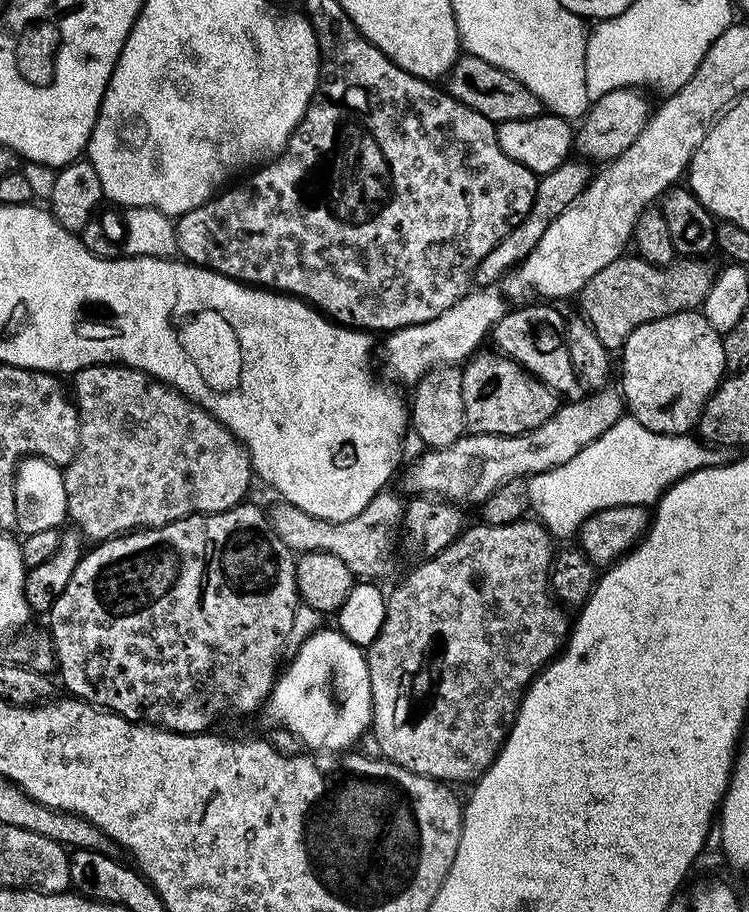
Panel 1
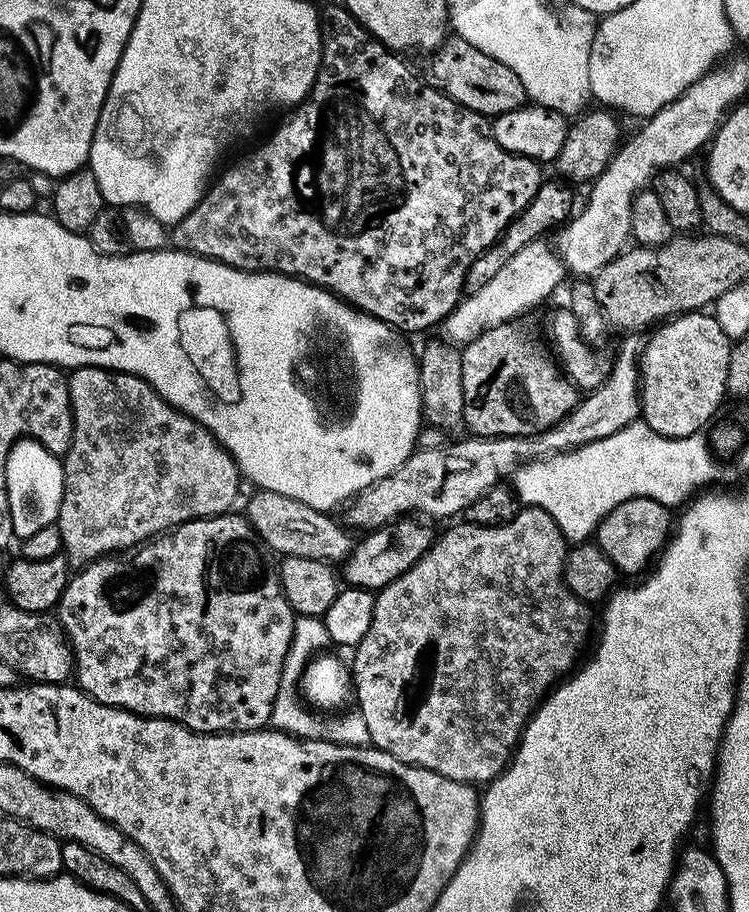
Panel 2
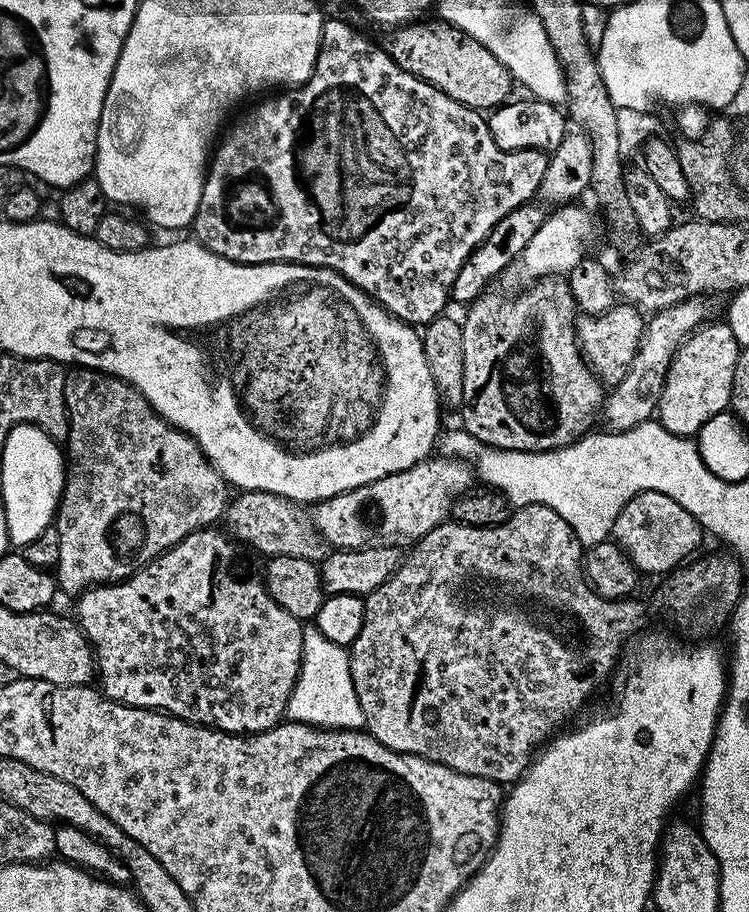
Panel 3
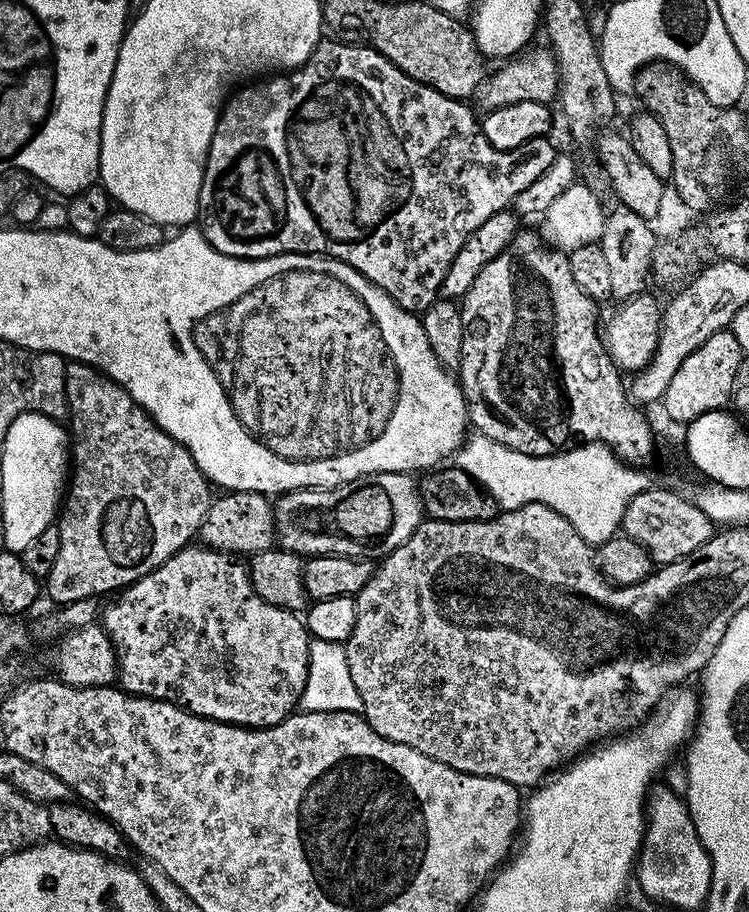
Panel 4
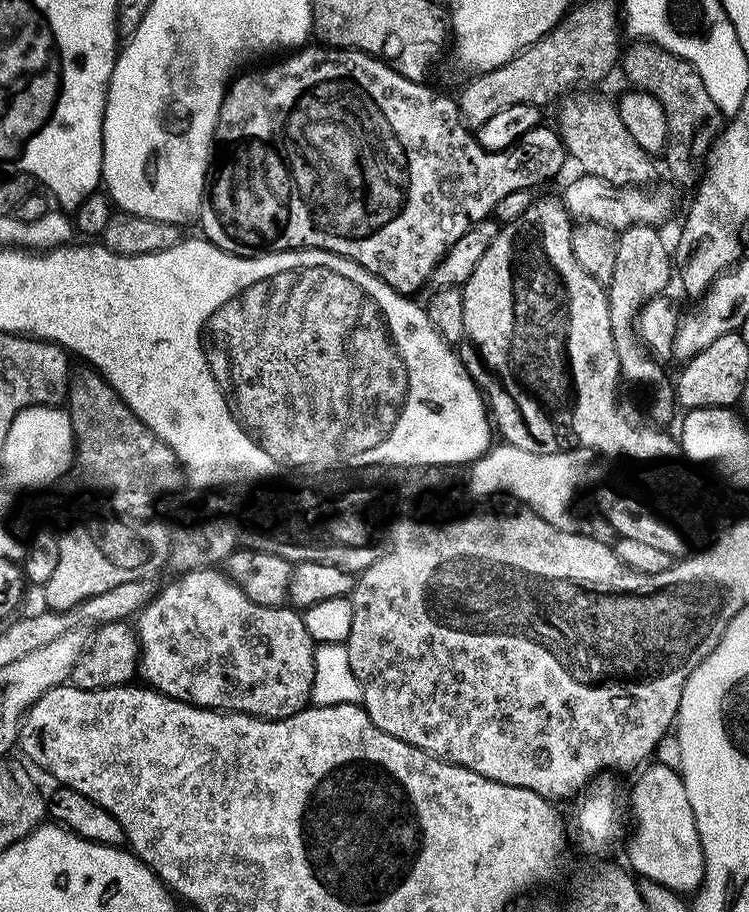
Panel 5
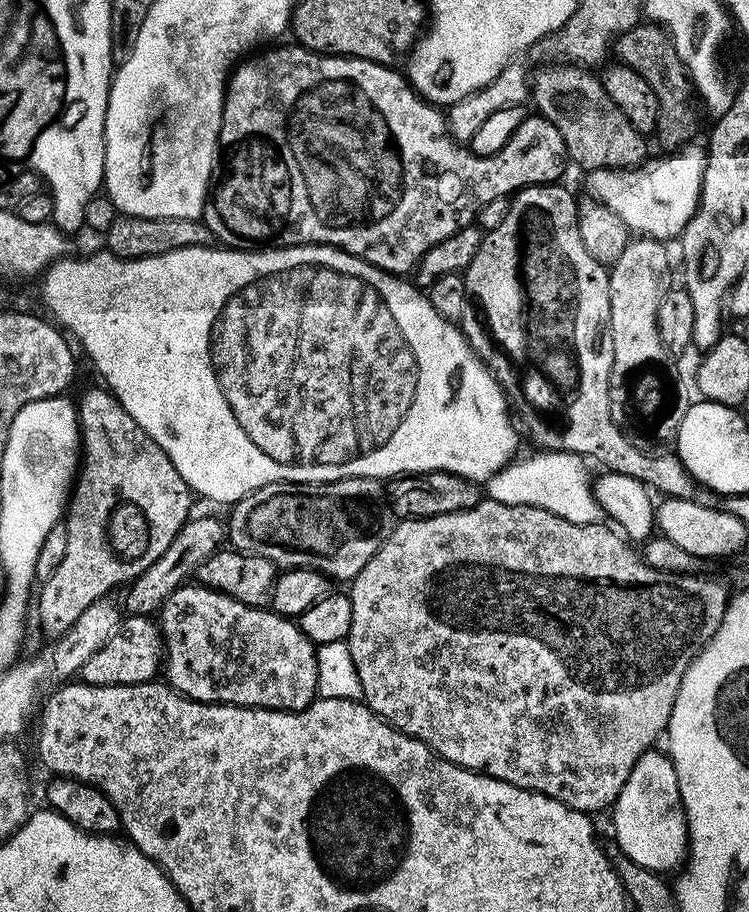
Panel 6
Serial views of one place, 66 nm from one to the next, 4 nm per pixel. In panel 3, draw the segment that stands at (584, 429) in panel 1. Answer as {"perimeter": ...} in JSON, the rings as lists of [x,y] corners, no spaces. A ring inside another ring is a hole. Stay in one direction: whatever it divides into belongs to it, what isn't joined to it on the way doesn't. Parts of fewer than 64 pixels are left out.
{"perimeter":[[[691,296],[689,300],[678,302],[666,310],[655,313],[645,323],[644,337],[640,339],[638,350],[630,362],[624,377],[607,393],[602,405],[602,420],[613,432],[625,432],[637,428],[657,415],[660,394],[664,389],[664,379],[672,359],[685,336],[692,335],[701,324],[705,323],[708,312],[707,299],[704,296]],[[433,455],[427,460],[419,460],[401,472],[378,478],[373,484],[358,486],[349,492],[338,494],[329,500],[321,500],[311,509],[312,526],[319,532],[325,544],[337,548],[377,548],[385,542],[408,540],[415,542],[449,519],[453,500],[464,495],[473,487],[474,472],[465,461],[455,456]]]}

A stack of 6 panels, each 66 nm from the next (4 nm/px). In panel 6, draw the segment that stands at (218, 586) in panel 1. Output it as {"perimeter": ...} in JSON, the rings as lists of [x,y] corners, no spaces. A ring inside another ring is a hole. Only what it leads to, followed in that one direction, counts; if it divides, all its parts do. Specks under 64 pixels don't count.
{"perimeter":[[[185,582],[179,588],[173,590],[164,601],[164,607],[158,613],[160,632],[164,635],[164,662],[162,665],[162,676],[168,687],[176,692],[181,692],[192,700],[203,704],[237,704],[243,708],[272,708],[276,712],[301,712],[303,708],[309,708],[313,700],[317,699],[318,693],[318,662],[316,661],[317,645],[301,630],[295,619],[280,616],[267,607],[251,608],[234,598],[230,598],[225,592],[219,592],[208,588],[205,584]]]}

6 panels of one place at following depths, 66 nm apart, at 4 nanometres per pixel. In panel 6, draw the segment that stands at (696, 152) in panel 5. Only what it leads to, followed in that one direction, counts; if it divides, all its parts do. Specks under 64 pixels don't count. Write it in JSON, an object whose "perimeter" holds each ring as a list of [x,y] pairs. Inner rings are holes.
{"perimeter":[[[641,22],[635,28],[616,37],[614,52],[619,63],[630,66],[646,78],[650,90],[658,98],[660,113],[656,123],[655,135],[665,144],[665,149],[679,150],[693,139],[696,132],[696,112],[692,109],[691,98],[693,89],[690,87],[690,77],[682,58],[678,58],[672,39],[658,24]],[[689,88],[689,89],[688,89]],[[692,91],[692,92],[691,92]],[[692,136],[692,137],[691,137]]]}

